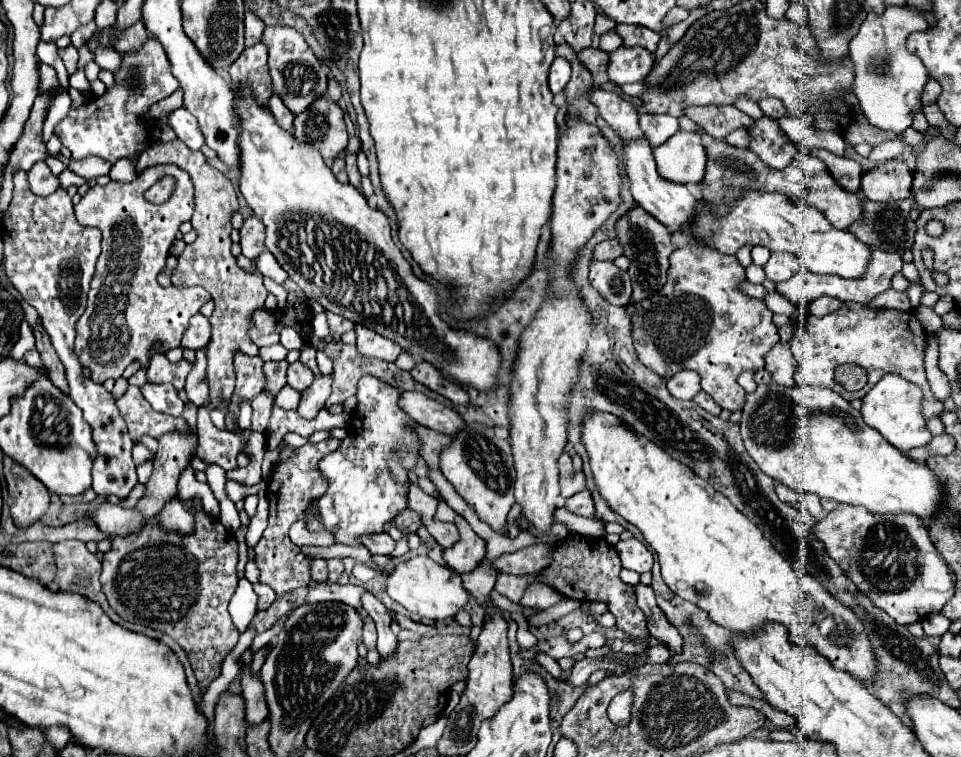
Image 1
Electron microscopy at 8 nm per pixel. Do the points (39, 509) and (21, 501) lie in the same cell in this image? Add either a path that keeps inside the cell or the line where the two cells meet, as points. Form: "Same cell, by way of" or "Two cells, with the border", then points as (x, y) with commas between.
Same cell, by way of (30, 499)

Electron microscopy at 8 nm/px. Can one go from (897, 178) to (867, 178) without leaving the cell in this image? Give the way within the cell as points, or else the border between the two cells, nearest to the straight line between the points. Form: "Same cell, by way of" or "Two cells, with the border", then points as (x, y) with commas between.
Same cell, by way of (882, 182)

